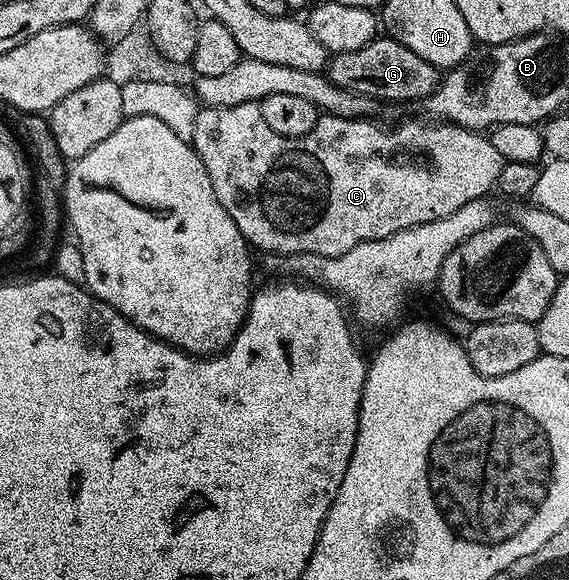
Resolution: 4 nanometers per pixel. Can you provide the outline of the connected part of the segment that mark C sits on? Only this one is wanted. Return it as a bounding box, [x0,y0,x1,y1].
[191,102,505,257]

